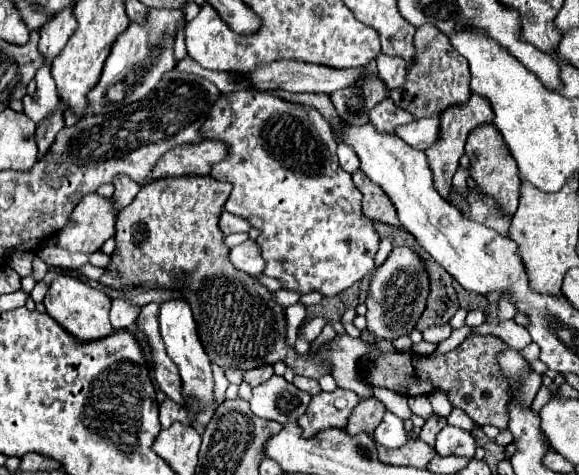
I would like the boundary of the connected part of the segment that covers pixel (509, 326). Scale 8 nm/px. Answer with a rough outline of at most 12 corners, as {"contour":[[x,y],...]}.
{"contour":[[513,320],[485,322],[473,334],[495,334],[515,350],[531,344],[529,332]]}

